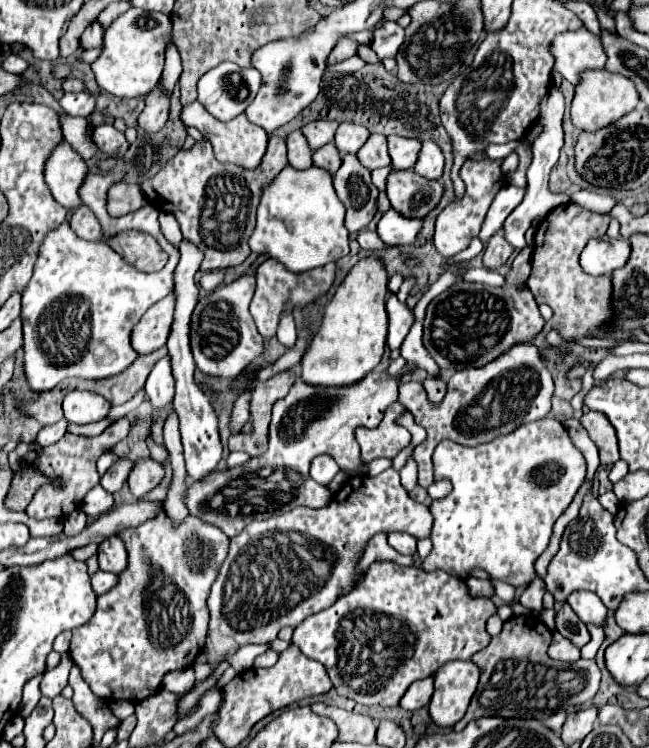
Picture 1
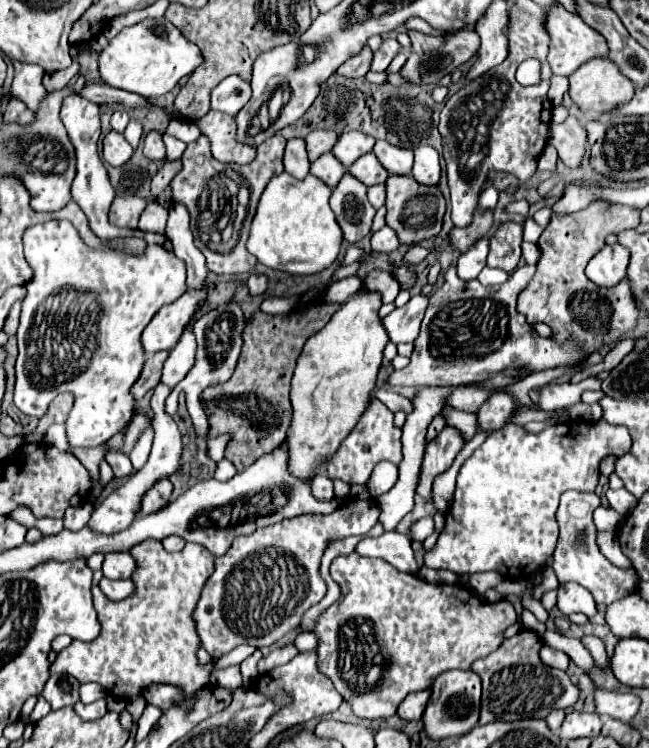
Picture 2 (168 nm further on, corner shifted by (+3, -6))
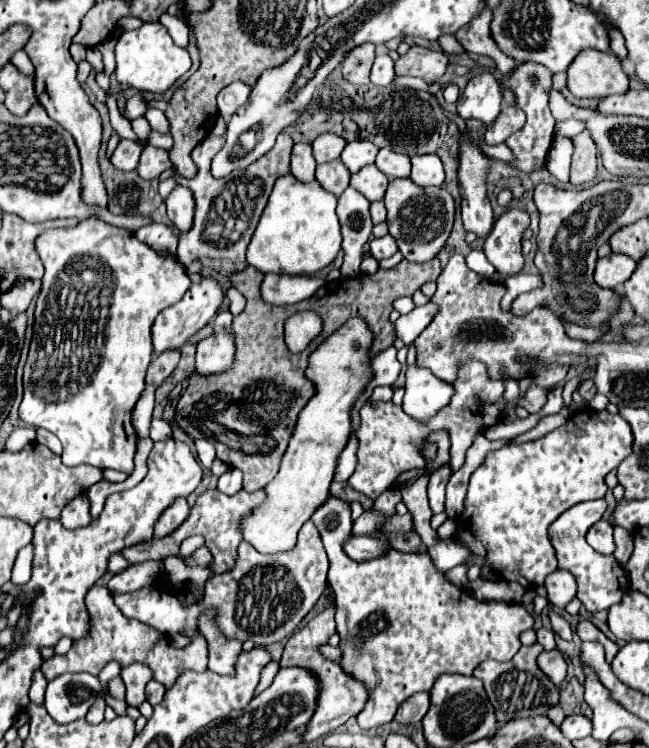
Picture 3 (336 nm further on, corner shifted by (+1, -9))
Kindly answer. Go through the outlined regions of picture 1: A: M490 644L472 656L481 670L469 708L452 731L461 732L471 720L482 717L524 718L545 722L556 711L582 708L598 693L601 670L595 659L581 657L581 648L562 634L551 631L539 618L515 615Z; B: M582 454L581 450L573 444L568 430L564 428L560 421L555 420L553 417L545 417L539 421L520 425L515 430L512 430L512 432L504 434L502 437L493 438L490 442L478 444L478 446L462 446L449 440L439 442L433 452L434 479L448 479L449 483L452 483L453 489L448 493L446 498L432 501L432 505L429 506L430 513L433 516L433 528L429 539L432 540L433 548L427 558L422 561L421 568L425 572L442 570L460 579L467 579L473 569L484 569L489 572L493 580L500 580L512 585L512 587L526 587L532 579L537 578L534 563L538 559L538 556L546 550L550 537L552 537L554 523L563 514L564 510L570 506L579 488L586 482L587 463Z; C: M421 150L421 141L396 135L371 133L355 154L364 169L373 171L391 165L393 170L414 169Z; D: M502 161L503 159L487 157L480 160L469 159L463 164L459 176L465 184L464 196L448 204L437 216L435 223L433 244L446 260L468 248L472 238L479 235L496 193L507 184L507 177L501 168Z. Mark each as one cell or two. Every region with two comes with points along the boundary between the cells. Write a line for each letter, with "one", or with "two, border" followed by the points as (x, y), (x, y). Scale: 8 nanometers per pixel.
A: two, border (551, 633), (546, 650), (551, 657), (568, 662), (576, 661), (580, 656)
B: one
C: two, border (387, 136), (386, 149), (391, 164)
D: one

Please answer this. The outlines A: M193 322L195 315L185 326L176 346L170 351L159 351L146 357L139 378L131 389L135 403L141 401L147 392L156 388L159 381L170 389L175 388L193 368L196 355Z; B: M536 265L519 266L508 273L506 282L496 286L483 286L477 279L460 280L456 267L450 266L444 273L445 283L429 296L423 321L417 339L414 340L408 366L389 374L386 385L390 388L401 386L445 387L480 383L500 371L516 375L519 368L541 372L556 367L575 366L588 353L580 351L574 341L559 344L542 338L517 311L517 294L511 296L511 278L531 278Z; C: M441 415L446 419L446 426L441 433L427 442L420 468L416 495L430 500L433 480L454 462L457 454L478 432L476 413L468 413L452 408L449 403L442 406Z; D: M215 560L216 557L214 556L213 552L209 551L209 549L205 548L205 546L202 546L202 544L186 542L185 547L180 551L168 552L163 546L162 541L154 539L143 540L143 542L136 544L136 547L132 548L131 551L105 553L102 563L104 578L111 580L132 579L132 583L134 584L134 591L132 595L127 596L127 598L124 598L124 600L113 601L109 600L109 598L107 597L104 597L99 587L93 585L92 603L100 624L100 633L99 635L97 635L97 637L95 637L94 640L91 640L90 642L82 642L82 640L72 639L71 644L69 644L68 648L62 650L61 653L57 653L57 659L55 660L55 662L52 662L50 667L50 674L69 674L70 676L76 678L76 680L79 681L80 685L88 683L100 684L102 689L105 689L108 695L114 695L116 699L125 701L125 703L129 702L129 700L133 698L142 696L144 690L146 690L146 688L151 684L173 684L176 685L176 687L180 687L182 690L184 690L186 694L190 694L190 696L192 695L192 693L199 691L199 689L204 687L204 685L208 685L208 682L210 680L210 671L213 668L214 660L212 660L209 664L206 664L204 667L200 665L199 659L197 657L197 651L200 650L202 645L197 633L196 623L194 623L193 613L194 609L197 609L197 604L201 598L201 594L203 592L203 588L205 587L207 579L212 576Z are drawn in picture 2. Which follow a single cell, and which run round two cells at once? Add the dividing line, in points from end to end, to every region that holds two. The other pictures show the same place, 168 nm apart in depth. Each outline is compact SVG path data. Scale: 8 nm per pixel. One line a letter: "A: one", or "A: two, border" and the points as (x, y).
A: two, border (169, 351), (161, 369), (160, 380)
B: one
C: two, border (446, 425), (452, 424), (455, 426), (462, 433), (466, 441)
D: two, border (130, 551), (129, 553), (135, 561), (135, 568), (131, 574), (132, 578)

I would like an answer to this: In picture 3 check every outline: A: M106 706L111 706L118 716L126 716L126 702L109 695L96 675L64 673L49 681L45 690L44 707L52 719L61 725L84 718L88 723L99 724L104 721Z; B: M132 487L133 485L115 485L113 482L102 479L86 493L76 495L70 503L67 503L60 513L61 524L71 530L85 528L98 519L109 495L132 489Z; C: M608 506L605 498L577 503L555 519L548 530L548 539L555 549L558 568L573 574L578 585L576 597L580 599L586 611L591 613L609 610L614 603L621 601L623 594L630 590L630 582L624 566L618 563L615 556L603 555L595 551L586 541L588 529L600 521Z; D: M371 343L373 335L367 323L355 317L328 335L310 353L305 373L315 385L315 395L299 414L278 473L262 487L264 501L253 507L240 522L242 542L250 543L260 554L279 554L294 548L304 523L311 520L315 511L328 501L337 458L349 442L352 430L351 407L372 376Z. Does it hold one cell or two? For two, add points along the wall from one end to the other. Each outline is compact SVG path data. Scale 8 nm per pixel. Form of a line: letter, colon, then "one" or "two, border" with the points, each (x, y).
A: two, border (106, 705), (105, 701), (99, 697), (88, 709), (85, 717)
B: two, border (86, 493), (89, 501), (89, 514), (92, 520)
C: one
D: one

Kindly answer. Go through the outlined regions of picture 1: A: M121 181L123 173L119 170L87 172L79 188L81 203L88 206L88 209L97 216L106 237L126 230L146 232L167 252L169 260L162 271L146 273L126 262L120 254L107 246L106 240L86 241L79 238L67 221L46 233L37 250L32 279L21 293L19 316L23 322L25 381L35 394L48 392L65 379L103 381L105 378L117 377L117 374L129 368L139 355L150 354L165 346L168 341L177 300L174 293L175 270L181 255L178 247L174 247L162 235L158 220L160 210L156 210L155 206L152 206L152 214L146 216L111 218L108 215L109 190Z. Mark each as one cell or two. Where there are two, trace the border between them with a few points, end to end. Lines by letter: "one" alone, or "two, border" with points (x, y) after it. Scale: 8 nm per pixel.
A: two, border (173, 293), (156, 301), (133, 326), (130, 334), (130, 343), (138, 355)

